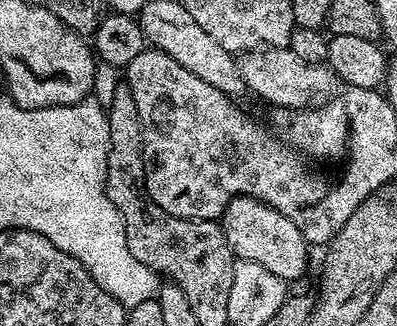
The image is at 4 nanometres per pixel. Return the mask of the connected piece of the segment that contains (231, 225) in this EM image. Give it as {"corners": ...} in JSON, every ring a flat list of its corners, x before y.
{"corners":[[234,197,229,207,225,207,221,224,225,239,238,260,261,263,265,271,273,271,273,275,288,283,294,283,306,271,309,243,281,211,252,197]]}

